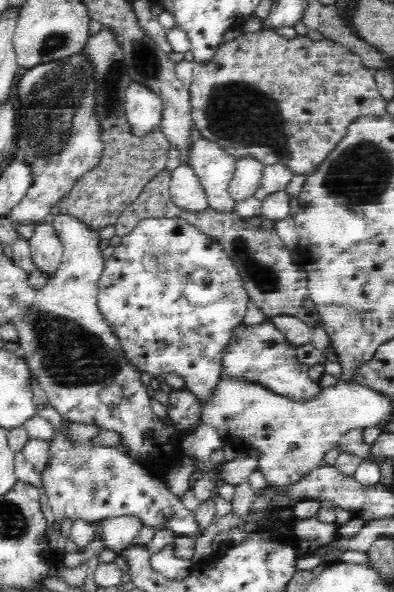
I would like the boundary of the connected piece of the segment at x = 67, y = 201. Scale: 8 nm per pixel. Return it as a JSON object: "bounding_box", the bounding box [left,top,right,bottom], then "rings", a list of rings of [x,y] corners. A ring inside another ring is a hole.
{"bounding_box":[58,28,172,232],"rings":[[[106,28],[101,29],[95,36],[89,38],[87,46],[82,51],[85,59],[89,60],[89,63],[93,67],[93,83],[96,84],[96,88],[93,89],[93,114],[96,115],[96,126],[101,129],[101,145],[102,152],[100,154],[100,160],[93,168],[90,168],[88,172],[84,172],[82,176],[78,176],[76,180],[72,182],[72,188],[60,196],[60,202],[58,207],[60,213],[70,214],[74,219],[81,223],[86,223],[92,230],[99,232],[110,224],[115,224],[118,217],[122,214],[122,211],[130,204],[134,202],[142,188],[160,172],[164,170],[166,166],[166,160],[168,157],[168,148],[172,148],[168,144],[168,139],[164,135],[164,130],[160,124],[153,128],[153,133],[144,134],[142,137],[136,136],[132,133],[131,124],[127,121],[125,115],[125,90],[128,85],[131,84],[128,70],[124,63],[121,47],[117,44],[112,32],[109,32]]]}

